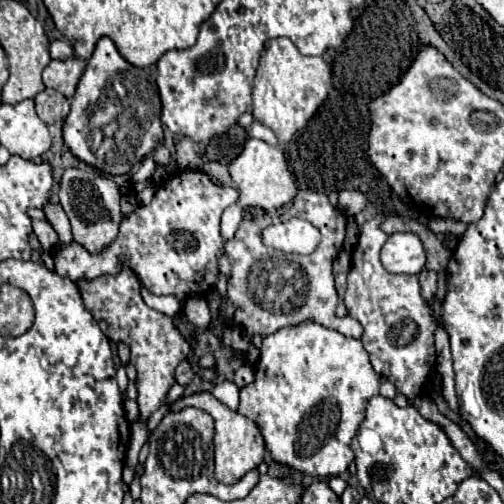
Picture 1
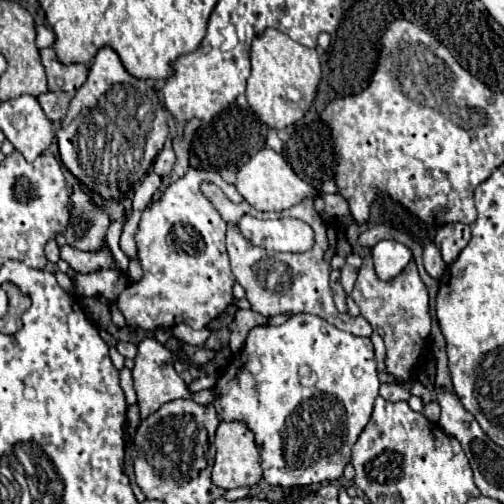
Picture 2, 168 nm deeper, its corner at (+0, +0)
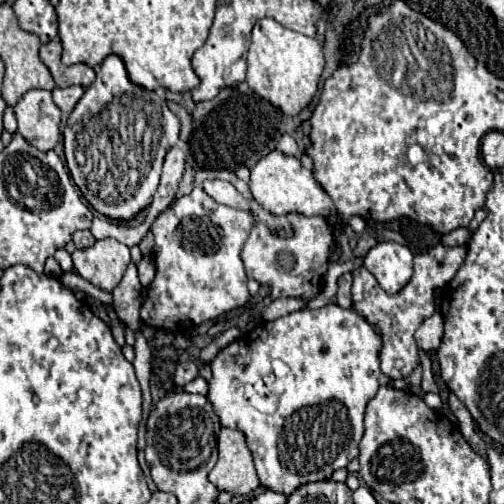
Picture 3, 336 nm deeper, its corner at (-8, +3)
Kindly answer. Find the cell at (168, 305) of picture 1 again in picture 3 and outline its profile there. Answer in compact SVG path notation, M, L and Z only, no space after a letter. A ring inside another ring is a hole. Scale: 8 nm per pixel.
M76 231L72 241L74 241L74 245L76 245L78 249L86 249L86 247L90 247L96 239L90 235L90 231Z

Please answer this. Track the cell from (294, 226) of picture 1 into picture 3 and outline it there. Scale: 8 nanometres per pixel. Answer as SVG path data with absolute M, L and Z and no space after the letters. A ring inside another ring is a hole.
M198 171L192 193L178 197L170 209L158 215L152 225L156 279L146 289L148 299L144 299L140 313L146 325L182 331L238 309L250 299L240 253L252 229L252 215L216 203L202 189L204 179L230 181L248 201L252 199L248 183L240 181L232 171Z

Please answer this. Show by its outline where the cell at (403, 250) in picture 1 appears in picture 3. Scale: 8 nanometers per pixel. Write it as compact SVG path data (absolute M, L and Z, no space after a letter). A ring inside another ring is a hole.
M384 241L366 253L362 267L376 277L388 295L394 295L412 279L412 261L414 255L408 247Z

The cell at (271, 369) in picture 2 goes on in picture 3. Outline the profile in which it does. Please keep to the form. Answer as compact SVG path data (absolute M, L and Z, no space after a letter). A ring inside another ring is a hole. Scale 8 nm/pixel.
M336 303L324 305L320 309L300 309L294 313L288 313L280 319L274 321L264 321L260 323L256 329L252 329L250 333L246 333L244 337L238 337L236 341L232 341L230 345L226 345L210 363L212 369L212 379L208 381L208 399L216 411L216 415L220 417L222 427L230 427L236 429L240 433L244 433L246 437L246 445L254 457L254 465L256 465L256 473L260 477L260 485L282 493L282 495L290 495L294 489L298 489L304 483L310 481L322 481L328 479L336 469L346 467L352 459L358 457L358 443L364 435L364 409L366 403L376 395L376 391L388 383L388 377L380 371L380 337L378 333L370 327L368 321L364 321L354 309L342 309Z

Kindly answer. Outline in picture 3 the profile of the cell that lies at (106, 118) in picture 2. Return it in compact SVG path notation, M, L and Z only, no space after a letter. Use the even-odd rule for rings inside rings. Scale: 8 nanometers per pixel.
M108 55L102 61L96 69L96 81L86 89L72 113L80 113L80 121L88 115L88 137L84 137L84 125L80 121L66 127L64 133L66 163L80 193L98 213L110 219L136 219L152 203L160 183L164 155L178 143L178 117L154 91L146 91L128 79L118 55Z

